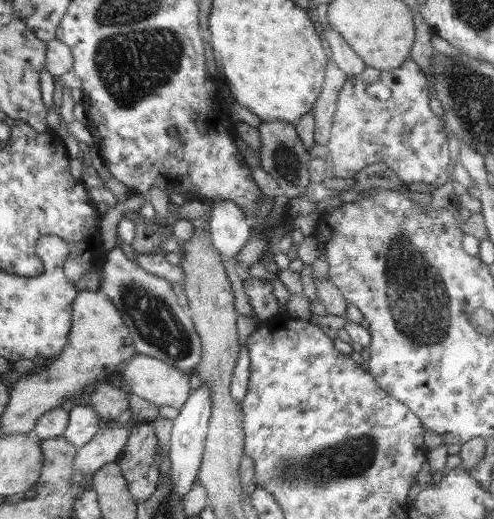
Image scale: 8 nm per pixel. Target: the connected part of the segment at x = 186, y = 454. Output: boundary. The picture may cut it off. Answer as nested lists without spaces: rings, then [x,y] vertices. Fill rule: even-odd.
[[[201,384],[197,389],[190,392],[187,401],[180,407],[179,414],[173,420],[170,444],[168,445],[168,470],[174,483],[175,495],[178,495],[181,503],[183,503],[183,496],[191,489],[194,481],[198,479],[211,410],[212,399],[209,386]]]

